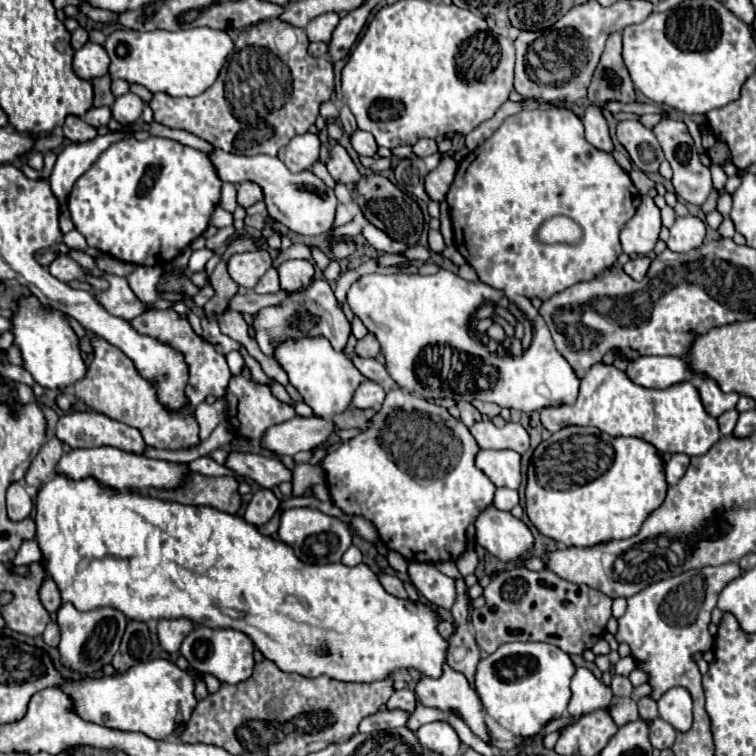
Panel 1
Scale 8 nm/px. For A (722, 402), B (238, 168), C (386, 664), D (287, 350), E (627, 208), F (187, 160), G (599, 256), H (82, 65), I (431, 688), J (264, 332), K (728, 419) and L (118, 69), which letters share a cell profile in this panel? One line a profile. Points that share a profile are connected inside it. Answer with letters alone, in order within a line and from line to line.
A
B
C
D
E G
F
H
I
J
K
L

